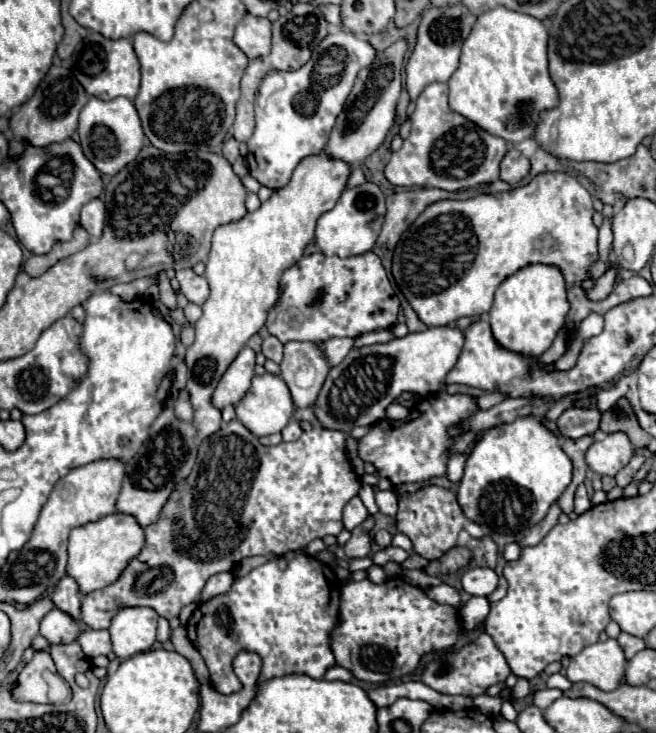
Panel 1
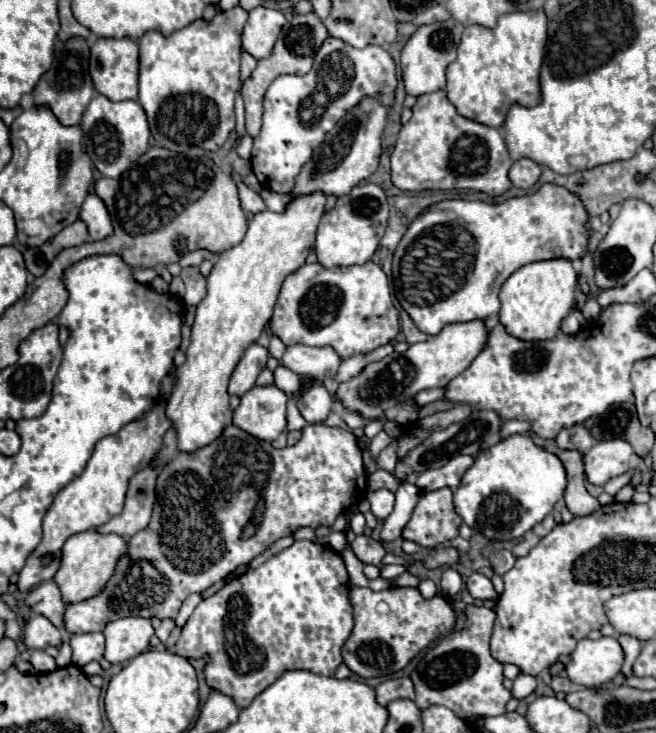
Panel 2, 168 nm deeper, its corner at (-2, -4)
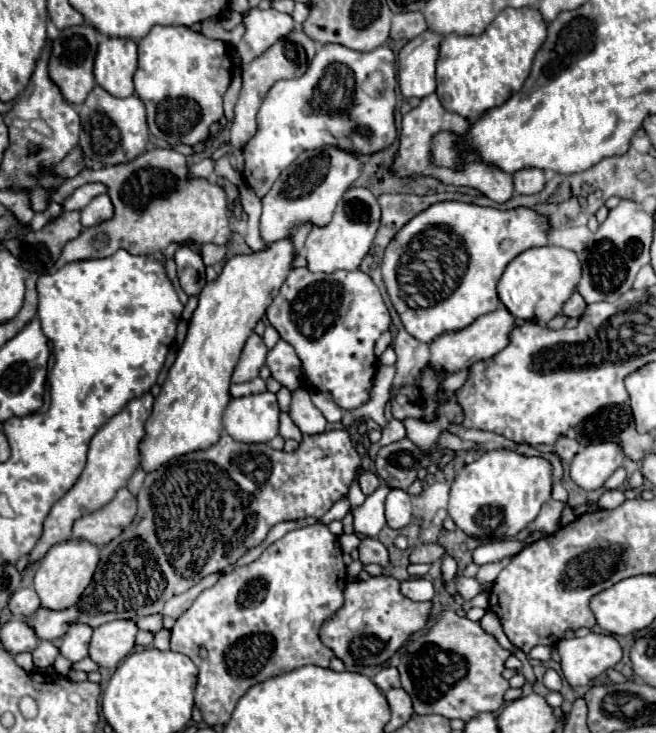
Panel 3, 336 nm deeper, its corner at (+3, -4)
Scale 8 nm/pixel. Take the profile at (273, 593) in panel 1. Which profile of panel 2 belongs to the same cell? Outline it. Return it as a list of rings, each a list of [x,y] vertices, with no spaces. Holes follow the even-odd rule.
[[[294,540],[292,546],[268,558],[262,566],[226,582],[220,592],[204,598],[184,624],[174,650],[184,658],[210,654],[212,662],[204,668],[206,684],[212,690],[230,696],[238,708],[246,708],[254,696],[266,690],[286,670],[308,670],[322,676],[334,676],[334,670],[342,662],[342,644],[354,626],[348,592],[350,580],[338,552],[312,540]]]

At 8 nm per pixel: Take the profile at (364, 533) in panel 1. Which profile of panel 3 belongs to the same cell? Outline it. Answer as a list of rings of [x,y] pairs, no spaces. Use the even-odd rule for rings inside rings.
[[[363,538],[357,550],[359,550],[359,560],[363,564],[381,564],[381,566],[387,566],[389,554],[387,554],[387,548],[379,540]]]

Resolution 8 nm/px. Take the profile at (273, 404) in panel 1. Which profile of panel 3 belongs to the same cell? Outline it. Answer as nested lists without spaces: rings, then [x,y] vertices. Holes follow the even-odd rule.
[[[273,392],[233,398],[223,414],[223,426],[239,442],[269,442],[279,432],[279,404]]]

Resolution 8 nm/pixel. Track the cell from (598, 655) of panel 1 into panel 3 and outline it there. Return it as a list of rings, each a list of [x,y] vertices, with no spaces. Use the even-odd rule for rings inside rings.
[[[589,632],[583,638],[565,638],[557,644],[561,670],[571,686],[585,686],[621,660],[621,646],[611,634]]]

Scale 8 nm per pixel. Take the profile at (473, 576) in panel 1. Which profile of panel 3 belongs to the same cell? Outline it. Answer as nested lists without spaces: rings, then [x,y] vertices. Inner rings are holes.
[[[459,576],[457,580],[455,580],[455,584],[457,584],[457,592],[461,594],[461,598],[465,600],[465,602],[469,602],[469,600],[473,600],[477,594],[481,594],[483,592],[483,588],[481,588],[481,584],[475,580],[475,578],[467,578],[467,576]]]

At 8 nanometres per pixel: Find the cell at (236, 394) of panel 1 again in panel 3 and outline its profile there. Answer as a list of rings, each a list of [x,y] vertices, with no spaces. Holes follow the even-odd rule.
[[[251,334],[245,342],[245,348],[241,352],[237,366],[235,366],[231,382],[243,384],[243,382],[255,380],[259,376],[263,364],[265,364],[265,358],[267,358],[267,348],[265,348],[263,340],[257,334]]]

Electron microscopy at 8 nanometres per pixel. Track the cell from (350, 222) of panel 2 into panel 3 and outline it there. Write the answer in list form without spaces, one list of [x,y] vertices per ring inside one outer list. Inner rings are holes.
[[[349,188],[335,208],[333,220],[327,226],[313,226],[307,236],[307,268],[313,272],[355,270],[369,252],[381,220],[381,208],[377,198],[367,188]]]

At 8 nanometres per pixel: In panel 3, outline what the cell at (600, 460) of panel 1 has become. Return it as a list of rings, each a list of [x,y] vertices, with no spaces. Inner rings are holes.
[[[615,442],[589,444],[573,458],[569,474],[583,490],[597,490],[617,468],[621,468],[623,460],[625,454]]]

